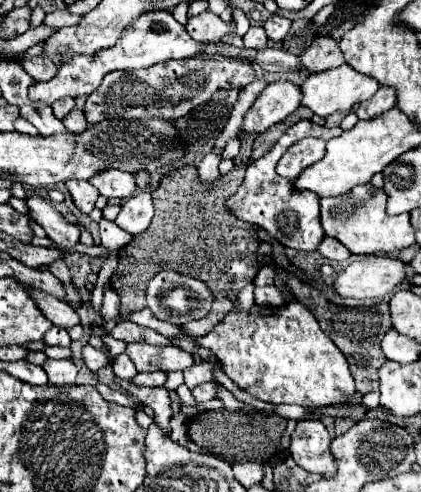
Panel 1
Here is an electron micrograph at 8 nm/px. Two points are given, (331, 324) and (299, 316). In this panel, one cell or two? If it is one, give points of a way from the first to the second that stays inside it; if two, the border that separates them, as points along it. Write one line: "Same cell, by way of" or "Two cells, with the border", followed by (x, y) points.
Two cells, with the border (293, 300), (299, 301), (314, 314), (322, 331), (344, 354), (352, 377), (355, 379), (357, 392)

